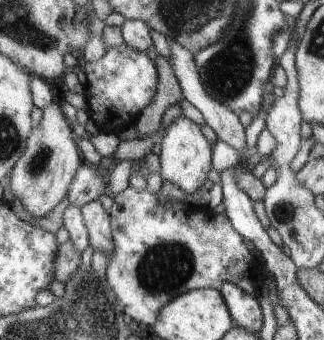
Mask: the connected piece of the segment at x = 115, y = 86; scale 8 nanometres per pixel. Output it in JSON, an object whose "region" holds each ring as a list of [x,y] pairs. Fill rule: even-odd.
{"region":[[[122,43],[108,47],[104,57],[98,61],[81,60],[78,67],[86,74],[85,96],[88,102],[89,117],[100,132],[120,134],[114,131],[114,121],[120,121],[122,127],[135,126],[134,121],[144,107],[152,103],[158,85],[158,73],[146,51],[137,51],[134,47]]]}

